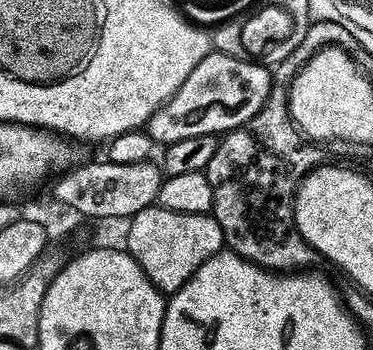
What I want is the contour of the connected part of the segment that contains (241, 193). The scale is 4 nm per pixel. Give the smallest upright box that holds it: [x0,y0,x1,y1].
[205,20,349,272]

